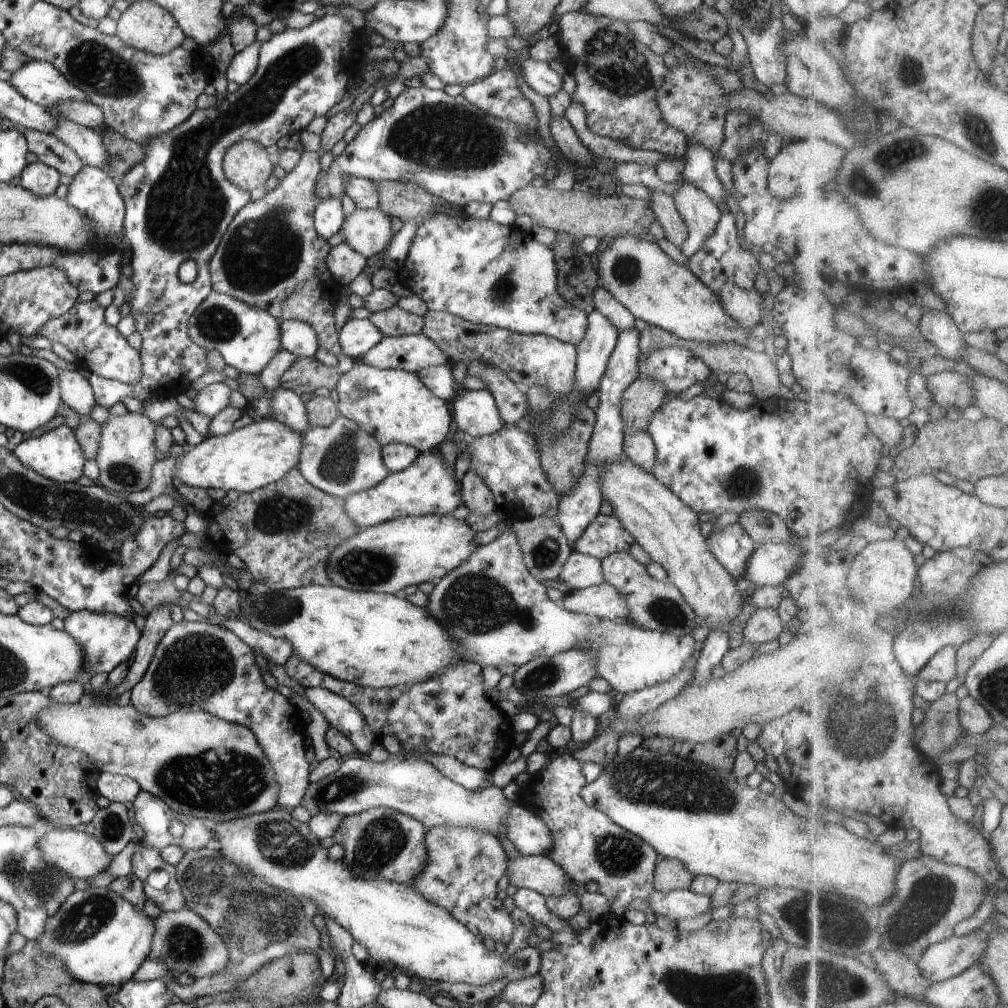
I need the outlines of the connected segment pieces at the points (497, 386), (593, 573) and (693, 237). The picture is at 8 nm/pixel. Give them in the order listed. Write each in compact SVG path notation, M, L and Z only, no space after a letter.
M470 362L466 371L468 375L480 378L486 384L506 425L517 425L528 414L530 409L524 389L514 384L498 368L486 366L484 362Z
M573 551L564 562L558 578L570 590L586 589L603 583L602 562L598 558Z
M683 178L679 183L673 198L678 213L688 226L688 238L679 248L684 256L692 257L714 234L722 213L714 200L692 182Z

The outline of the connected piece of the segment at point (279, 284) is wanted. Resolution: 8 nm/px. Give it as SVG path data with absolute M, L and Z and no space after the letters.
M350 109L328 118L328 123L324 126L324 132L321 135L322 143L318 151L304 151L298 166L292 172L288 172L282 180L279 180L278 188L268 192L260 200L248 202L234 216L230 228L222 236L214 256L208 263L213 290L260 308L279 322L295 319L310 324L315 329L318 348L332 352L336 358L344 356L344 352L340 347L338 330L335 326L334 306L339 302L340 290L344 286L333 279L326 267L326 256L330 254L332 246L328 244L328 240L321 238L316 233L313 214L318 204L316 184L321 175L320 155L322 152L333 151L356 120L357 114Z

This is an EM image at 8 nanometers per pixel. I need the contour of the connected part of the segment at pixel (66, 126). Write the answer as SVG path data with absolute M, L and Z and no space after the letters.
M55 108L51 111L55 114L58 126L60 126L52 130L52 136L56 136L58 140L70 146L72 151L78 154L82 164L101 168L106 174L112 172L108 168L108 150L104 148L102 136L97 130L85 128L58 116Z

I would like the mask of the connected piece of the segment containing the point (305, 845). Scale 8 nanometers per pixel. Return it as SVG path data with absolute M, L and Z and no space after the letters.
M275 807L274 809L268 810L266 813L256 813L251 816L230 820L228 822L214 823L212 832L214 832L214 838L216 838L216 841L213 842L212 846L218 848L220 850L220 854L222 854L224 858L232 860L232 862L234 862L240 870L250 870L253 876L260 876L260 880L266 880L266 884L268 884L268 886L280 888L283 892L290 892L292 896L298 896L298 900L300 901L312 900L312 902L314 902L314 904L318 907L318 910L323 917L326 916L326 918L330 918L330 916L332 916L332 918L334 918L334 922L338 922L344 930L350 932L350 936L352 936L354 941L356 940L356 942L359 942L362 946L364 946L364 948L366 948L366 950L368 950L368 956L370 956L369 958L373 958L378 964L392 962L392 964L396 964L398 968L402 968L404 973L411 978L447 981L449 983L466 983L472 986L485 986L486 984L496 982L499 978L500 980L507 978L510 982L514 980L522 980L522 978L528 978L539 973L541 954L537 948L527 946L521 950L516 950L512 956L504 956L504 952L500 954L500 956L496 952L491 953L491 951L486 948L484 939L480 936L476 936L474 932L470 932L470 928L468 928L466 924L462 924L460 920L456 920L450 912L446 912L446 908L442 908L442 906L438 906L438 904L434 904L434 902L430 902L430 900L422 898L422 894L420 894L420 892L416 892L414 888L409 888L407 885L386 880L364 880L364 878L354 878L354 876L352 876L352 872L346 868L344 860L330 860L328 842L318 840L318 838L310 832L308 824L306 822L298 822L296 818L292 818L291 812L292 810L290 809Z

